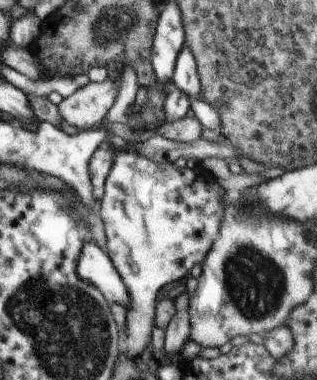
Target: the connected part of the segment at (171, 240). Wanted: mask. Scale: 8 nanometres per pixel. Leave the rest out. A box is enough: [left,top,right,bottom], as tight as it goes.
[98,141,225,360]

